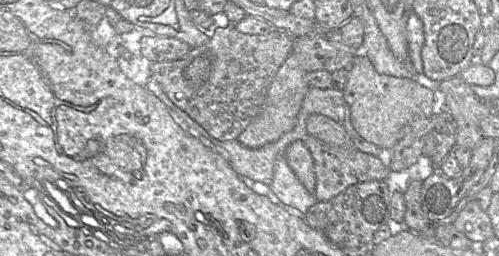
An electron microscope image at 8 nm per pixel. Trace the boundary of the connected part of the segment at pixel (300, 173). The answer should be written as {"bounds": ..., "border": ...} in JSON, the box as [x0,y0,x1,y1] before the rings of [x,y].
{"bounds":[284,140,316,194],"border":[[[304,140],[291,143],[284,151],[284,158],[307,191],[314,194],[316,190],[314,161]]]}

